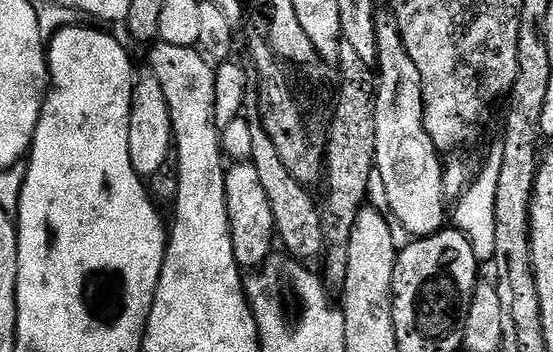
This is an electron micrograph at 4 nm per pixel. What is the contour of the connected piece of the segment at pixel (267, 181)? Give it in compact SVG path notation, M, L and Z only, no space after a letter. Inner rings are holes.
M249 84L245 88L245 104L243 117L251 128L251 150L252 156L249 159L254 168L258 169L259 180L266 190L267 200L271 203L272 215L275 216L278 239L297 258L307 262L309 258L317 259L324 251L322 240L321 214L318 203L313 202L311 193L301 182L295 180L291 172L288 172L283 160L276 151L269 134L263 128L263 120L259 112L259 96L256 85Z

